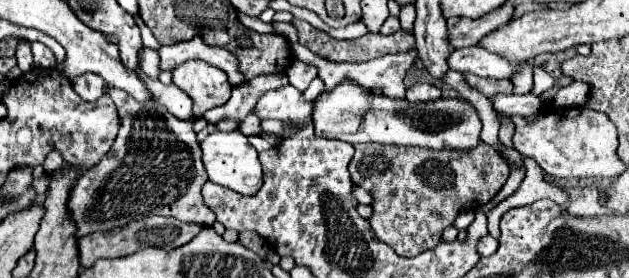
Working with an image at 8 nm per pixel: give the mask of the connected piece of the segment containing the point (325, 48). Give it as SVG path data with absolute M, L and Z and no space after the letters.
M295 20L293 24L295 24L297 34L299 34L299 44L307 46L313 54L317 54L321 58L327 58L327 60L333 60L333 62L365 62L365 60L373 60L373 58L379 58L379 56L385 56L385 54L407 52L407 50L411 50L415 46L415 34L407 32L407 30L399 30L395 34L391 34L391 36L365 34L365 36L361 36L357 40L335 40L327 32L313 28L305 20Z

